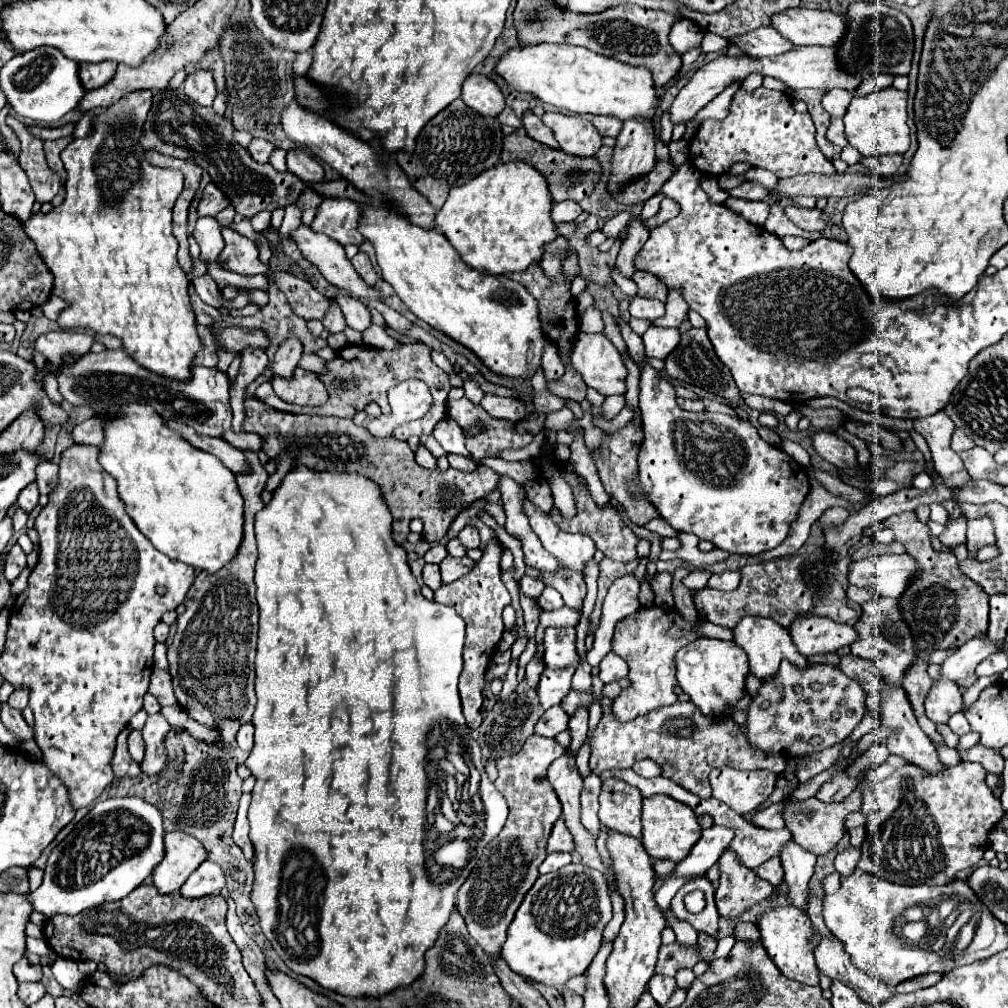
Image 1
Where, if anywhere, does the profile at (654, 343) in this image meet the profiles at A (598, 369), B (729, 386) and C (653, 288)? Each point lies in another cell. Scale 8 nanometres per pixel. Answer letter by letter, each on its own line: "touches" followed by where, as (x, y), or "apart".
A: apart
B: touches (675, 348)
C: apart

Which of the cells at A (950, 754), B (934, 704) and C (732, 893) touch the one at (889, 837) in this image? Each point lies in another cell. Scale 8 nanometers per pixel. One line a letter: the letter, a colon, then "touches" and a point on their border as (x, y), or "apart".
A: touches (954, 765)
B: apart
C: apart

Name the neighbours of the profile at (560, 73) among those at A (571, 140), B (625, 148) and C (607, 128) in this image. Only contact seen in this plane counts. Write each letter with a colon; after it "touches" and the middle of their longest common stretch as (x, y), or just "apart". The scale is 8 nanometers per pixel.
A: touches (566, 112)
B: touches (638, 117)
C: touches (607, 115)

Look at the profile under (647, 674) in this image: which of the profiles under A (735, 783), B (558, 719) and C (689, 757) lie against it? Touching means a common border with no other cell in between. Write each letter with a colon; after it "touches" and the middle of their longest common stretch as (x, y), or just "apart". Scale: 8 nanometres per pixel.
A: apart
B: apart
C: touches (637, 716)

